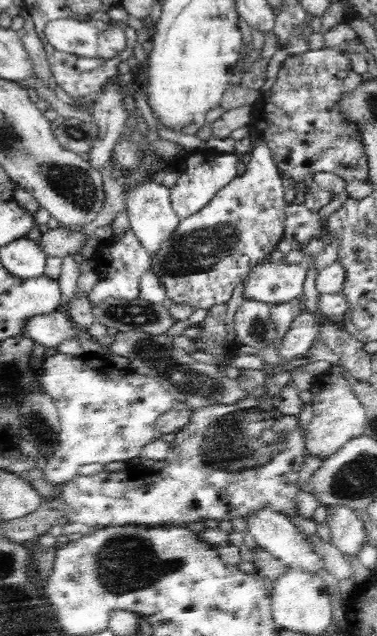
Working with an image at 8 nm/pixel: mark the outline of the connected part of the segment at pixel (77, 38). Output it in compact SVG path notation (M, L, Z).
M72 17L56 19L44 27L43 31L50 46L54 46L56 50L76 54L78 57L84 56L84 58L109 59L116 57L119 52L124 50L127 41L124 25L96 19L89 21L81 21Z

